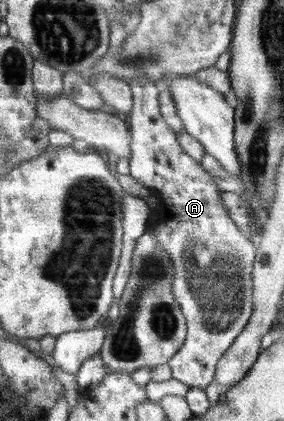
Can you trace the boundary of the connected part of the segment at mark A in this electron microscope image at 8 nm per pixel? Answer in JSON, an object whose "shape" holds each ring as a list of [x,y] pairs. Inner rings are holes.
{"shape":[[[142,76],[130,80],[129,84],[133,91],[133,110],[129,115],[132,134],[130,175],[146,187],[159,203],[149,219],[148,229],[155,230],[158,243],[170,253],[174,261],[175,278],[172,289],[187,319],[186,342],[178,354],[170,360],[173,378],[186,383],[191,388],[204,390],[207,384],[212,382],[219,360],[243,332],[252,317],[254,311],[252,271],[256,244],[234,225],[231,217],[228,217],[221,202],[221,191],[212,182],[214,178],[201,168],[198,161],[184,151],[177,133],[164,120],[161,113],[161,85]]]}

